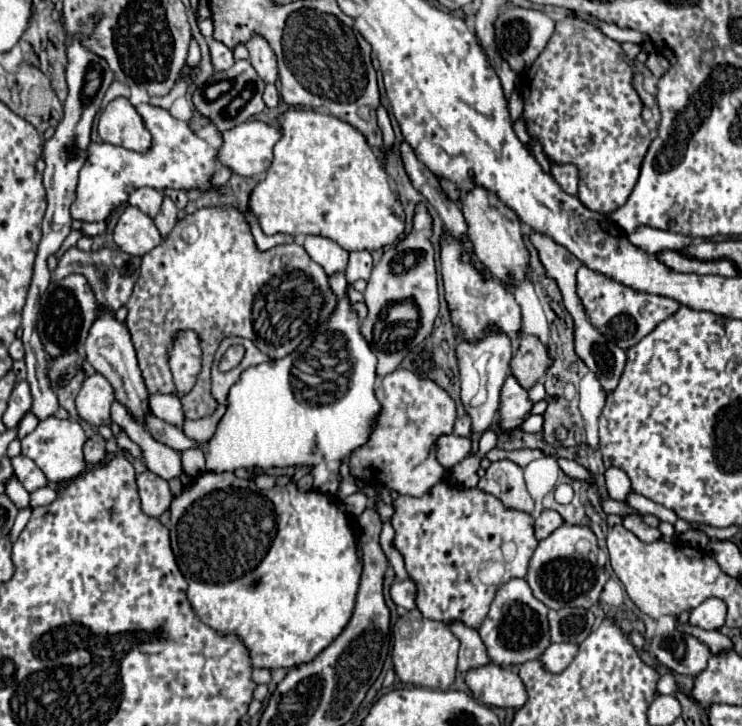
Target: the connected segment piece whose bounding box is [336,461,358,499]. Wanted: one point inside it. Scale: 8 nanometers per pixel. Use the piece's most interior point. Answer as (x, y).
(348, 486)

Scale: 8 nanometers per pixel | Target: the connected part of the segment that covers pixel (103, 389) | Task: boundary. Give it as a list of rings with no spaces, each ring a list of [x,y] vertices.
[[[92,373],[84,379],[76,397],[76,411],[84,421],[96,427],[110,425],[110,405],[115,400],[112,385],[100,373]]]

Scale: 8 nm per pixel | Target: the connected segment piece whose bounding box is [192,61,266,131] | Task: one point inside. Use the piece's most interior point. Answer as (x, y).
(244, 98)

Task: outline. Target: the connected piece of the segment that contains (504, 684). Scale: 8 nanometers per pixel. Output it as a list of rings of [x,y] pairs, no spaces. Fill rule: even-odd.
[[[488,663],[466,671],[466,685],[474,699],[492,707],[518,709],[526,703],[526,689],[522,679],[506,667]]]

